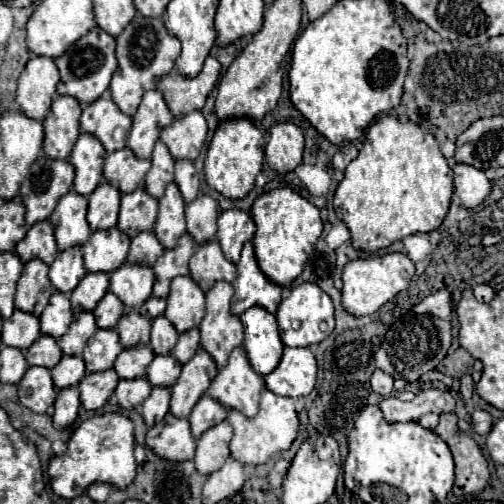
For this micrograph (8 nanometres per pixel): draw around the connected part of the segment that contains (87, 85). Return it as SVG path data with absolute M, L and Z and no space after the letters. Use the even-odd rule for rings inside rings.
M94 26L86 36L82 36L62 56L56 58L56 66L58 66L60 78L62 78L62 82L58 84L58 94L74 96L82 104L94 102L96 98L100 98L108 90L110 78L118 68L116 40L108 32L104 32L102 28Z

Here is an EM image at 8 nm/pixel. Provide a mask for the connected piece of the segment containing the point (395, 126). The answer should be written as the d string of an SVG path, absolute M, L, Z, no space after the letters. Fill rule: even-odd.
M388 114L374 120L374 124L368 128L360 154L348 164L344 180L336 188L334 210L336 216L350 228L354 248L374 252L378 248L390 246L394 240L402 240L404 236L436 230L448 214L452 194L454 172L440 152L438 140L432 134L422 132L422 128L412 120L402 122L398 116Z

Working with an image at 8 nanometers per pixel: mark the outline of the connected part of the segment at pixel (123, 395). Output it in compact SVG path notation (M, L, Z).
M134 378L134 380L120 380L114 394L118 398L118 404L128 410L140 406L148 398L150 390L152 386L146 378Z

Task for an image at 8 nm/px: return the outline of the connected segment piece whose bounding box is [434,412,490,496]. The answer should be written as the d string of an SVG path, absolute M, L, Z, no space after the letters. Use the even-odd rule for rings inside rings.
M454 412L442 414L434 432L450 446L454 456L454 496L482 492L490 480L488 462L474 438L458 428L458 416Z

